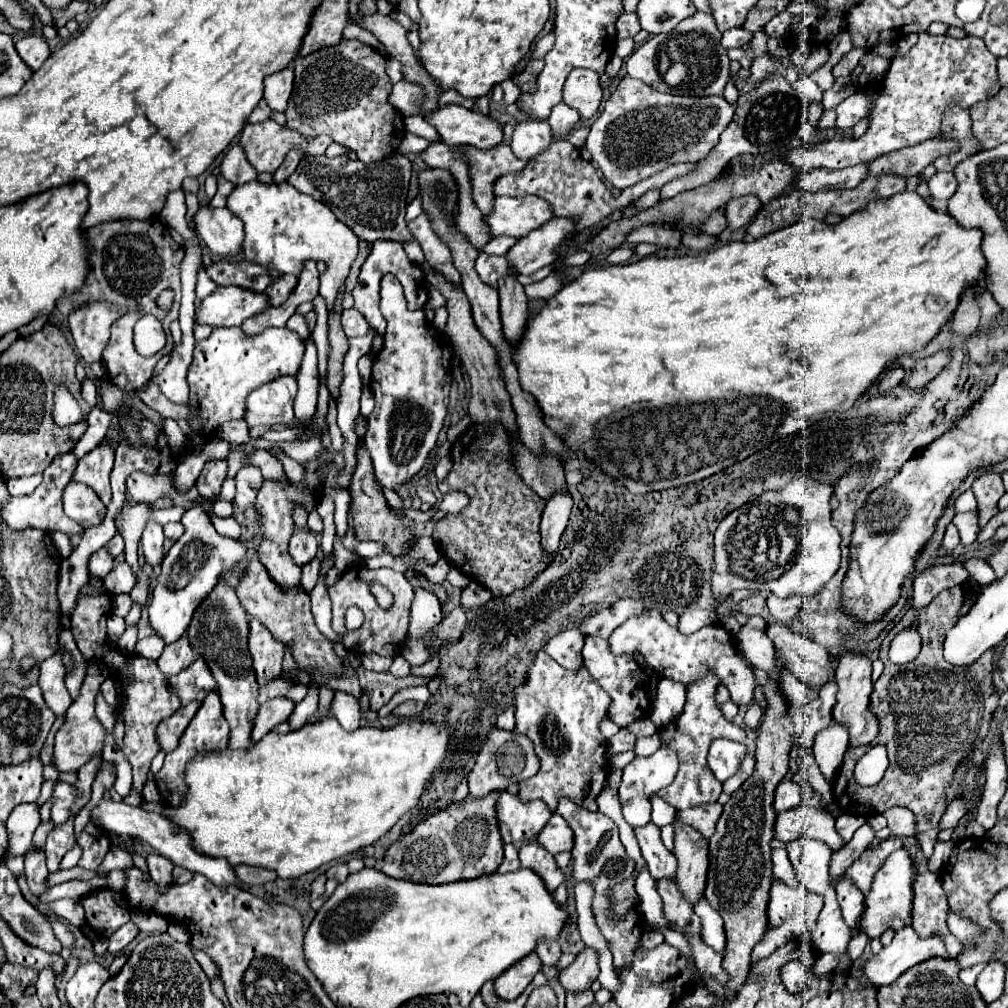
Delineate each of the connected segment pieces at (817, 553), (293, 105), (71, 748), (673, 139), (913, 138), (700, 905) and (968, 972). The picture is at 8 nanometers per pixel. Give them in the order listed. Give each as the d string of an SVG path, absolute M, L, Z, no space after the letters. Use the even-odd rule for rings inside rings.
M802 477L792 481L780 491L766 491L748 505L742 505L736 511L728 513L728 517L724 517L714 535L714 561L716 561L716 569L712 575L714 597L718 595L728 597L736 589L750 591L766 589L782 599L792 595L812 597L820 593L840 567L840 533L830 519L832 491L834 489L828 483Z
M340 41L334 47L324 47L306 57L294 61L294 91L286 109L286 127L304 133L306 137L330 135L332 141L346 145L356 151L362 163L374 163L390 157L398 151L398 145L404 137L404 121L402 113L388 101L392 83L386 75L386 55L376 51L374 47L360 41Z
M90 661L88 663L88 673L86 673L84 685L80 689L80 697L70 705L70 709L66 711L64 723L56 733L56 745L54 745L52 763L60 771L78 771L82 765L86 765L86 761L90 761L90 757L102 755L102 751L104 751L106 729L98 721L98 717L94 713L94 695L100 689L100 685L102 685L102 681L106 677L108 677L108 667L106 665L102 665L100 661Z
M624 77L616 91L610 95L610 99L604 103L604 109L600 117L592 123L590 135L586 139L586 149L592 153L592 161L600 167L602 175L612 183L616 189L626 189L642 179L648 179L662 169L674 165L674 163L686 163L686 161L700 161L704 159L712 147L718 143L720 133L730 123L734 115L734 105L724 101L724 97L678 97L678 95L666 95L656 89L650 89L650 85Z
M920 33L918 43L908 53L896 55L892 59L892 65L882 83L882 91L870 115L870 127L862 137L828 139L812 147L794 149L786 161L796 165L800 171L810 171L814 167L842 169L856 163L874 161L884 153L932 139L940 133L942 117L948 109L954 105L970 109L974 103L984 101L986 89L998 83L996 61L998 59L978 37L966 35L964 39L954 39L948 35Z
M704 897L694 906L694 911L701 918L701 939L716 952L725 955L726 936L724 922L720 914L714 910Z
M978 963L978 965L974 965L974 967L962 969L962 971L960 971L962 983L966 983L966 985L974 985L974 983L976 983L976 979L978 979L978 975L982 973L982 969L984 969L984 967L986 967L986 963Z

